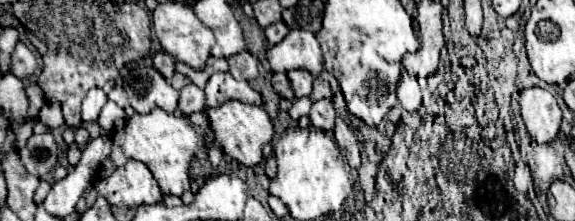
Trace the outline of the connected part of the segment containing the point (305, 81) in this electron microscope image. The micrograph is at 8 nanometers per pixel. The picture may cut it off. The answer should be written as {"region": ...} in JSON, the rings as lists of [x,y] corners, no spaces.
{"region":[[[290,70],[290,72],[288,72],[288,78],[290,78],[290,84],[292,84],[292,88],[294,88],[296,98],[308,96],[308,94],[312,92],[314,76],[312,76],[308,70]]]}

